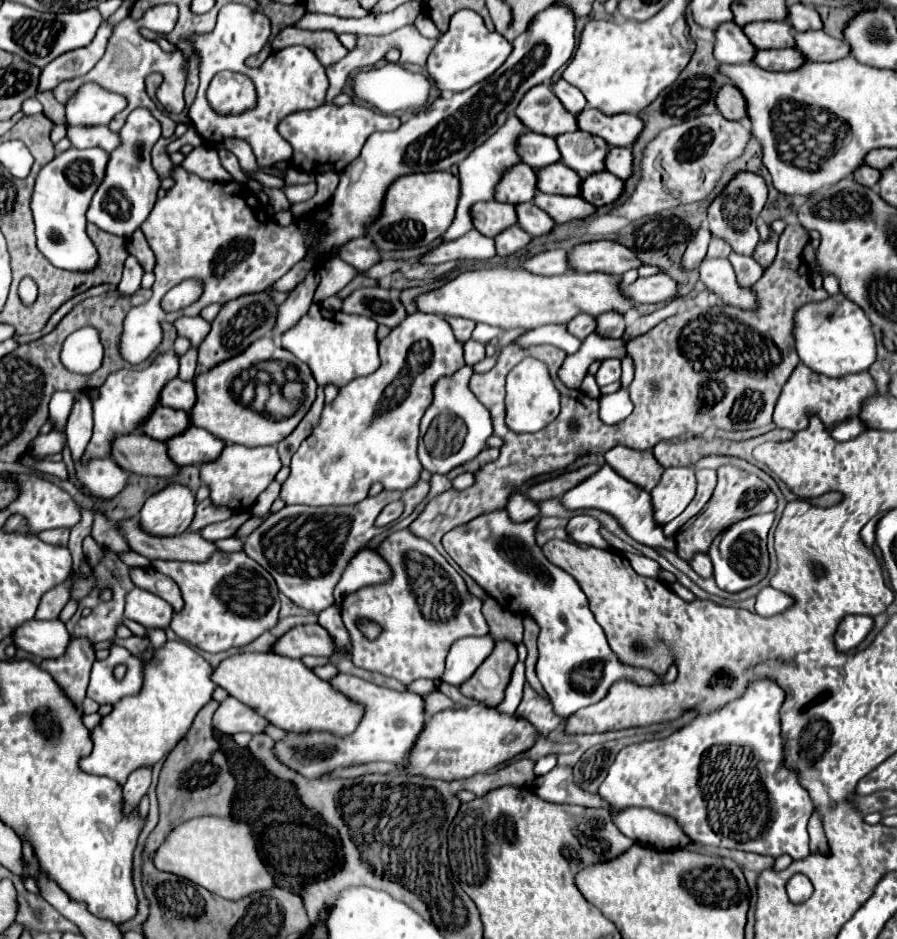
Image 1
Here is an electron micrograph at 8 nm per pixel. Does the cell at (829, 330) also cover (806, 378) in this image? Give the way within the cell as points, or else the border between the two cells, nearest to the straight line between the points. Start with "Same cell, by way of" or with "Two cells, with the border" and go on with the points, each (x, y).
Two cells, with the border (800, 363), (812, 368), (819, 374), (824, 374), (831, 378), (859, 375), (861, 372), (869, 371)

